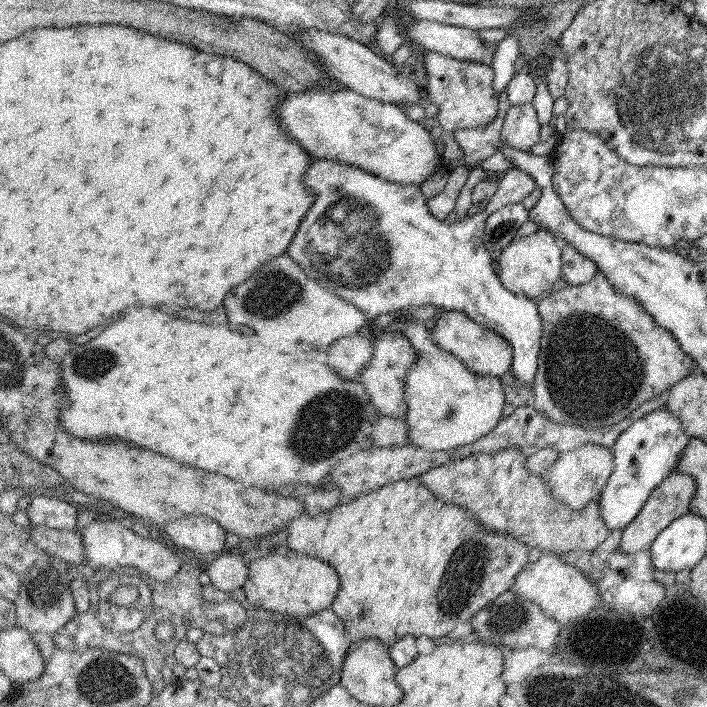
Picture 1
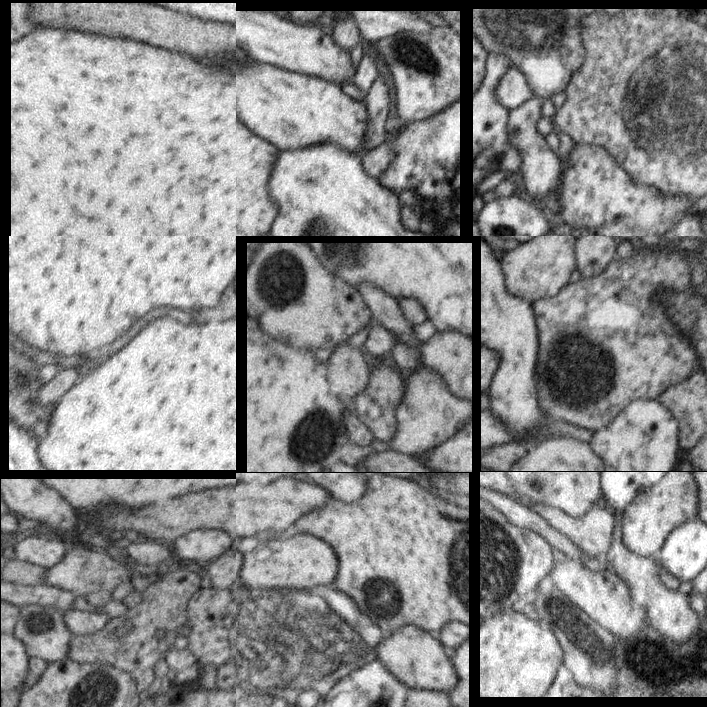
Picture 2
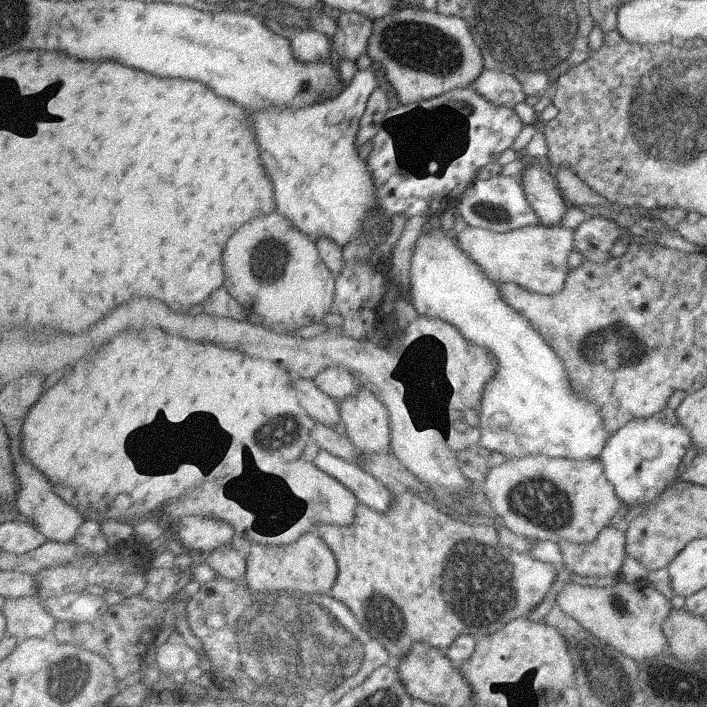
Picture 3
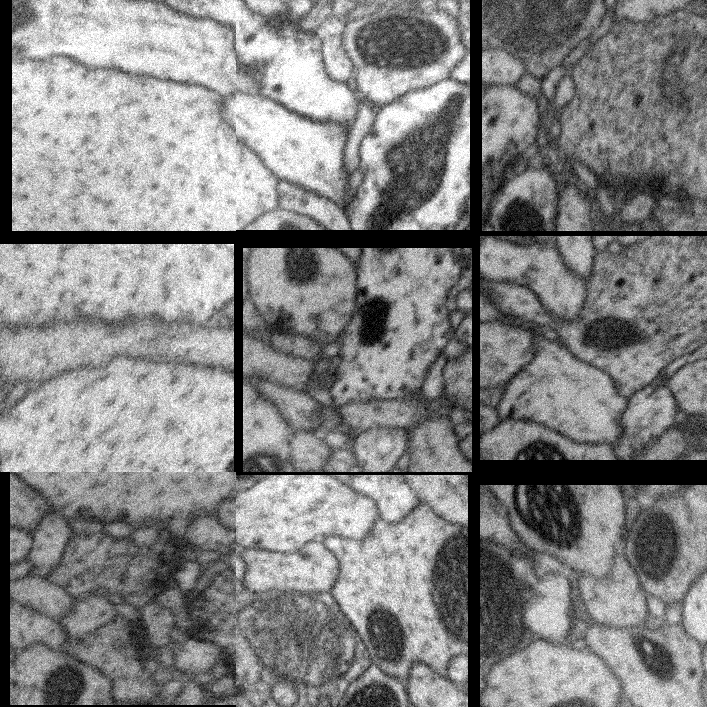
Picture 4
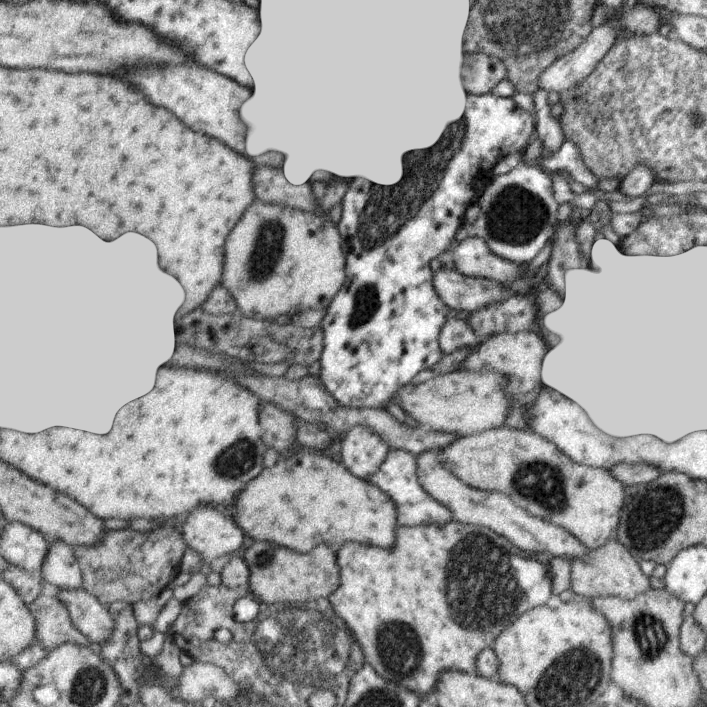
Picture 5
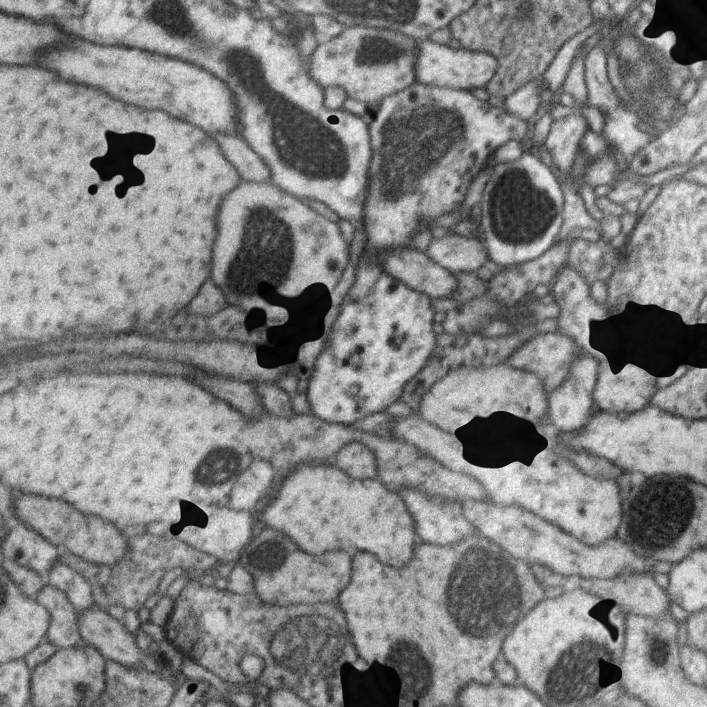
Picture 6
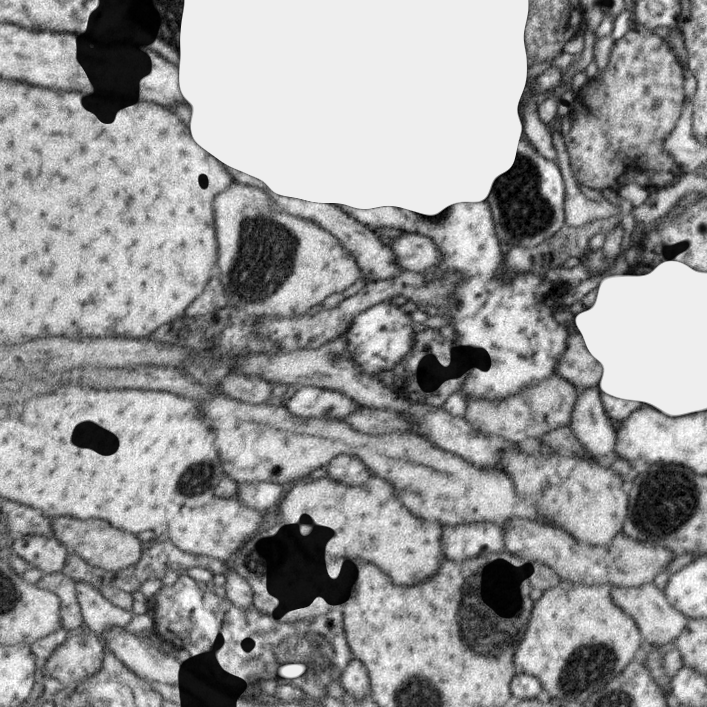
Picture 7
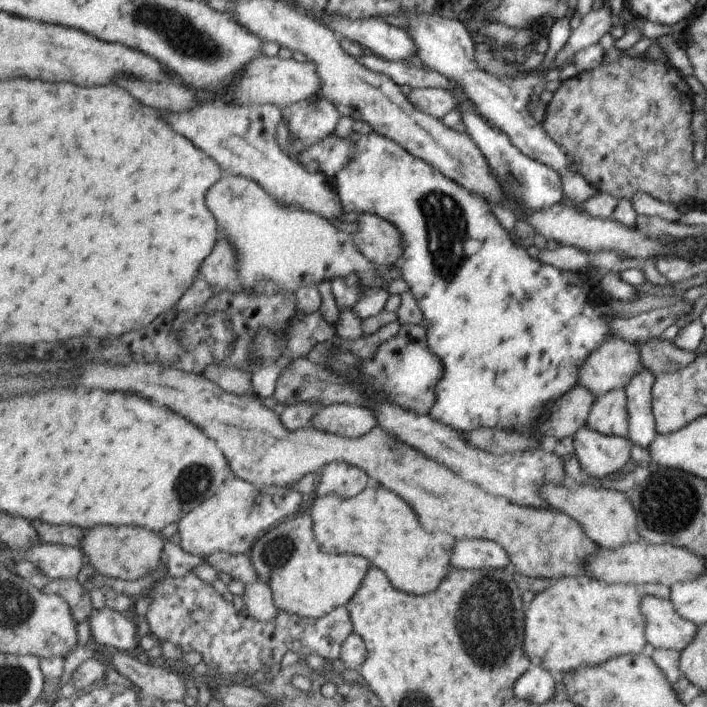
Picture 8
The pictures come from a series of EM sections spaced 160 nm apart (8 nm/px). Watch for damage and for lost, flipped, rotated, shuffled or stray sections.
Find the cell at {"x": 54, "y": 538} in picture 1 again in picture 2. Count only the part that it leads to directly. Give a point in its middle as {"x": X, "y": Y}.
{"x": 17, "y": 572}

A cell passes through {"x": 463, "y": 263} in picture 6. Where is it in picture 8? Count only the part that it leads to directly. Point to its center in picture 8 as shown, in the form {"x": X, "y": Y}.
{"x": 379, "y": 241}

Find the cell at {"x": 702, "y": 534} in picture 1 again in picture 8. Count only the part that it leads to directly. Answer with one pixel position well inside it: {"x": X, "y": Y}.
{"x": 706, "y": 602}

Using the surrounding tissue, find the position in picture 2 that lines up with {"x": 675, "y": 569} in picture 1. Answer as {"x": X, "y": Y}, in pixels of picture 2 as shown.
{"x": 685, "y": 571}

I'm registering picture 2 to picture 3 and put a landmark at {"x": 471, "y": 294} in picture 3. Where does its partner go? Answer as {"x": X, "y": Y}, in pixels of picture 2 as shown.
{"x": 498, "y": 308}

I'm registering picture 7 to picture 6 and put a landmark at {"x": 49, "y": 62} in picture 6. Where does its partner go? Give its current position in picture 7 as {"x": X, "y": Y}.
{"x": 50, "y": 63}

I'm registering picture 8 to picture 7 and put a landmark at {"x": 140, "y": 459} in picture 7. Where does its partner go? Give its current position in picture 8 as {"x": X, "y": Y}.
{"x": 143, "y": 453}

